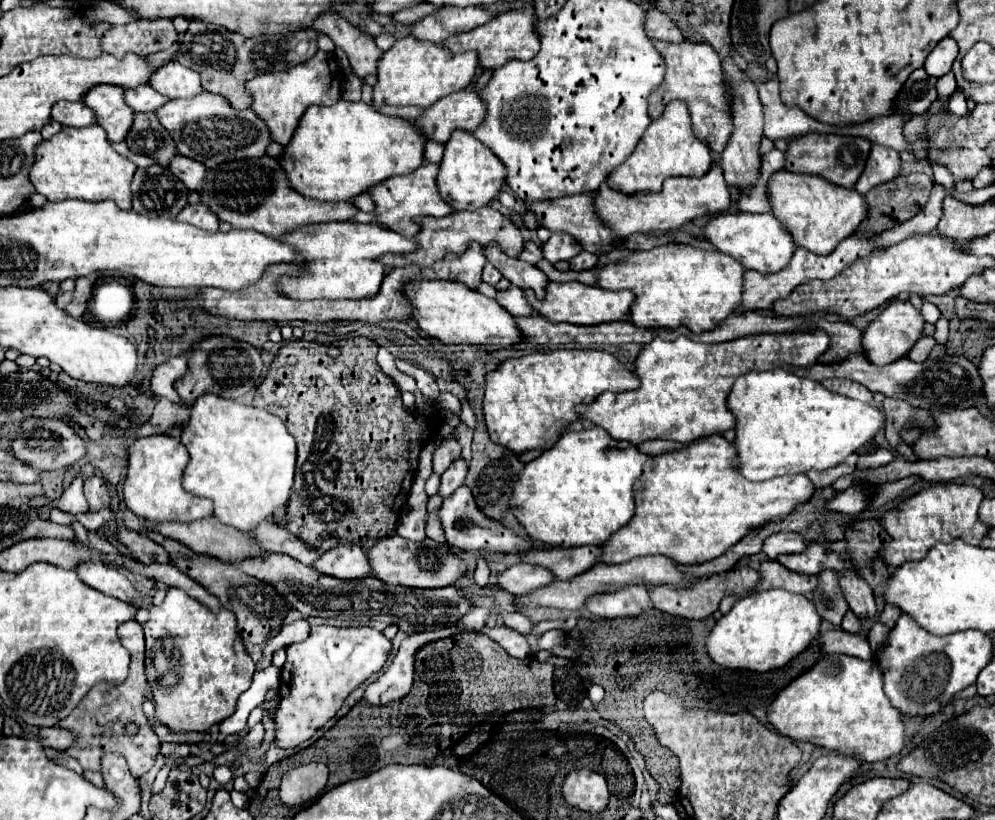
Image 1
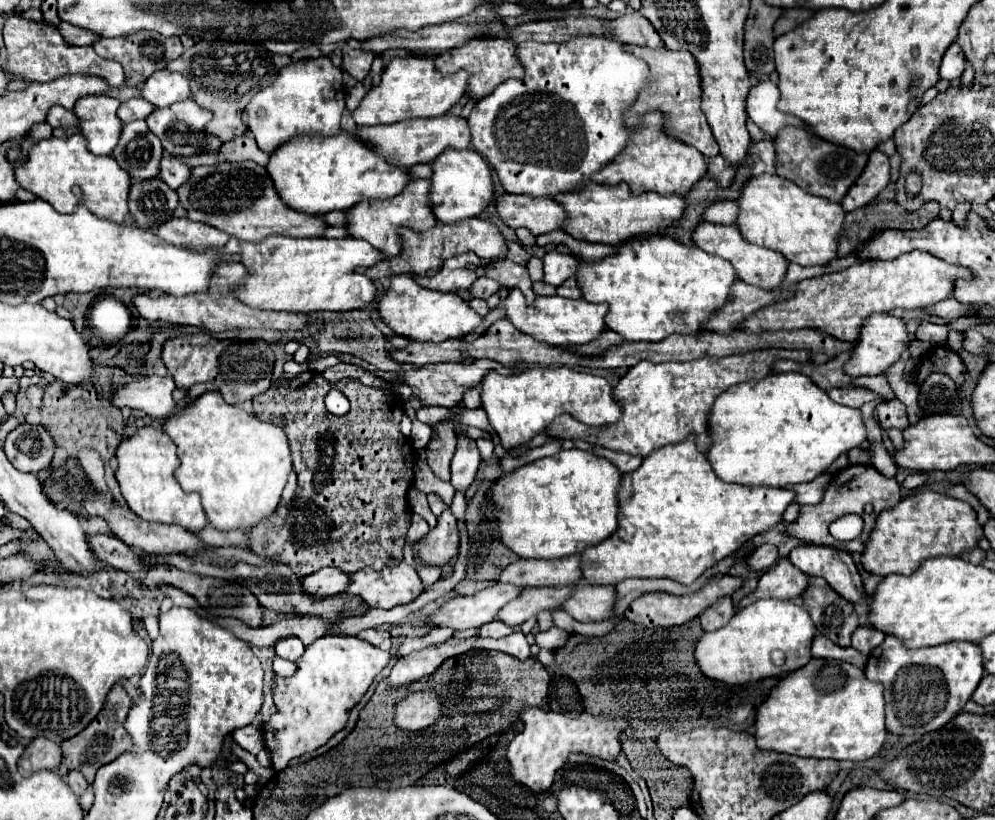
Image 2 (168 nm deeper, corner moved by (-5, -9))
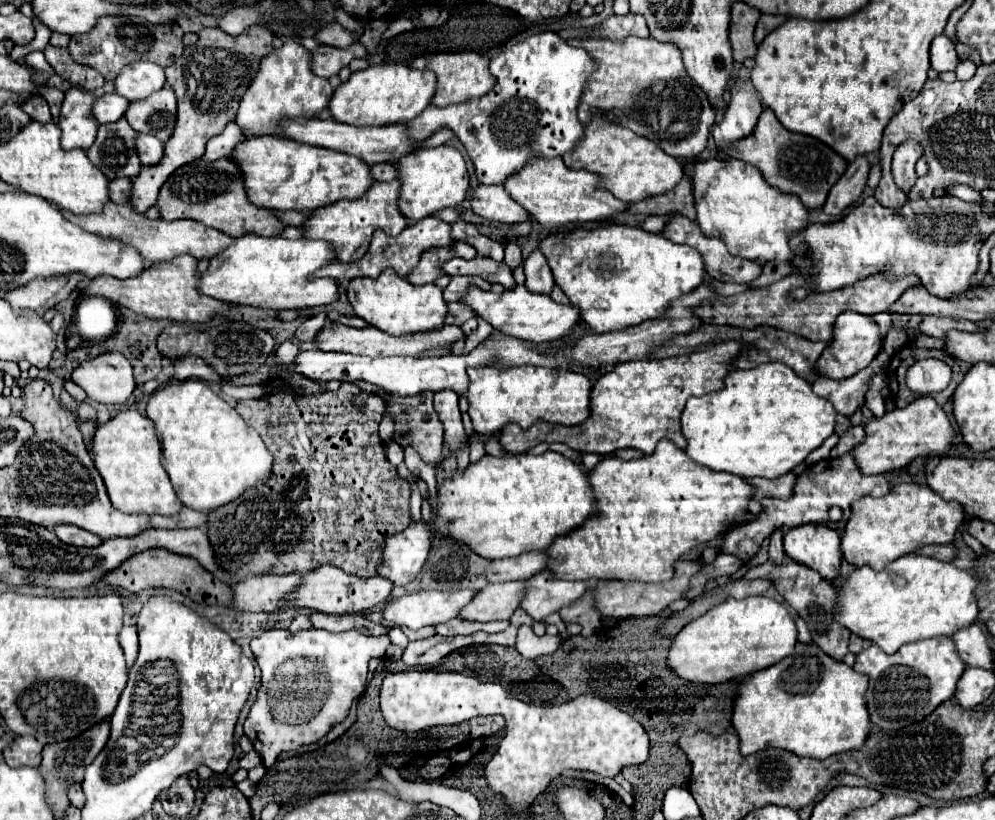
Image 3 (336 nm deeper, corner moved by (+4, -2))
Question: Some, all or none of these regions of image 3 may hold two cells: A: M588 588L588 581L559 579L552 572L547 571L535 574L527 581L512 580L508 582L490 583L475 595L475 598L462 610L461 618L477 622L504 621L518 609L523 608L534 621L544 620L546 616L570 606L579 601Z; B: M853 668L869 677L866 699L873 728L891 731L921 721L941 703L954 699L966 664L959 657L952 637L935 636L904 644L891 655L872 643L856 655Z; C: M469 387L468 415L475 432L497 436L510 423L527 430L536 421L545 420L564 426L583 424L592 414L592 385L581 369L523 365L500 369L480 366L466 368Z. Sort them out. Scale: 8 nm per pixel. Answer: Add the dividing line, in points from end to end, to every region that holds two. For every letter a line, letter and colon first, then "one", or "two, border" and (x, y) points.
A: two, border (526, 581), (526, 592), (520, 606)
B: one
C: one

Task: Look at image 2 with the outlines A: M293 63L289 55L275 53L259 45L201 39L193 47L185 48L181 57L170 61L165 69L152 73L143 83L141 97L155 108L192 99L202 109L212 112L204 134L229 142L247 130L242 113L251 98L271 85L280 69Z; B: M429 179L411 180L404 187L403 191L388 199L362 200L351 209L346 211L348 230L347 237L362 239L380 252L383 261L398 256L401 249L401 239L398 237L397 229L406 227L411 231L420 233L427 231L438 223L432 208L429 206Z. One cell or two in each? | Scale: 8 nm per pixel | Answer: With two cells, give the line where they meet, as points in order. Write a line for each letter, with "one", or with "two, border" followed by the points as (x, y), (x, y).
A: two, border (165, 69), (183, 74), (189, 83), (191, 98)
B: one

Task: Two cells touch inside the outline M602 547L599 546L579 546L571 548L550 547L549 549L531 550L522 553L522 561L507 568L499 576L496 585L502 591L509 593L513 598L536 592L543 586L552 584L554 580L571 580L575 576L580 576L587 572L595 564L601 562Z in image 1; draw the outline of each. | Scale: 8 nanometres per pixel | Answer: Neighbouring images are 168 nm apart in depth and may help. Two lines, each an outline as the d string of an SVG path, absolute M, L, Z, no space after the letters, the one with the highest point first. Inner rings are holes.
M550 547L522 553L522 562L537 564L553 571L557 580L571 580L601 562L602 547Z
M521 561L502 572L496 585L513 598L518 598L536 592L539 588L552 584L554 580L556 576L549 568Z

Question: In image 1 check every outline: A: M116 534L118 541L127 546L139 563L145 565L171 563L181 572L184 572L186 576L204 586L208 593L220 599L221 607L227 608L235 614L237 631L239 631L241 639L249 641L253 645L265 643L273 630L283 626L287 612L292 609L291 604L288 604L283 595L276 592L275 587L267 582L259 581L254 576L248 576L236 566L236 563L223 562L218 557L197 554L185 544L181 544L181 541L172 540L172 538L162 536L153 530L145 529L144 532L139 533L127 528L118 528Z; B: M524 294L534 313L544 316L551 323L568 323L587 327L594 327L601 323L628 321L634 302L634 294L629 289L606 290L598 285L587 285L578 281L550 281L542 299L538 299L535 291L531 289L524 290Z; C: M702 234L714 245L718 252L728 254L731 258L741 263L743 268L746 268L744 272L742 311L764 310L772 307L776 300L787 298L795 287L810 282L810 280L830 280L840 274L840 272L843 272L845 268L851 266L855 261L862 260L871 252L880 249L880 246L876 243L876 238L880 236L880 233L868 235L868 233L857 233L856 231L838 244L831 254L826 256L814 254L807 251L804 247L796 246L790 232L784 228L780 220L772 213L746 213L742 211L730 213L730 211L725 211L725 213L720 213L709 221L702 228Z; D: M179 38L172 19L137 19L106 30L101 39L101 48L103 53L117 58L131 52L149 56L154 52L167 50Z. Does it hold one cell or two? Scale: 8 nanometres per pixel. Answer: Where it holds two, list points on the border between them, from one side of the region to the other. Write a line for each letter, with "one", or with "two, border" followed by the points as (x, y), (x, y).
A: two, border (145, 531), (151, 539), (156, 541), (165, 550), (170, 562)
B: one
C: two, border (797, 246), (789, 262), (777, 271), (761, 273), (754, 269), (746, 270)
D: one

